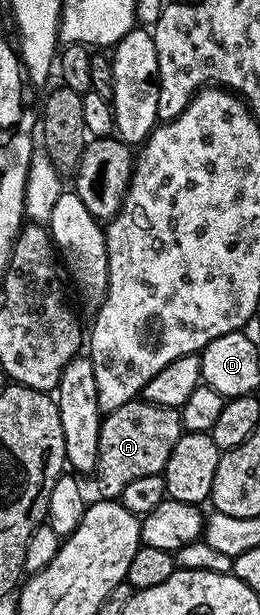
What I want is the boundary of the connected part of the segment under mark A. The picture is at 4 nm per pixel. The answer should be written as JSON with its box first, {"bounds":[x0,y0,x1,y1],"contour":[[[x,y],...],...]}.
{"bounds":[95,398,182,498],"contour":[[[144,398],[127,402],[108,413],[101,422],[95,473],[97,484],[101,487],[100,495],[105,498],[120,497],[127,482],[135,482],[135,478],[147,478],[147,474],[164,473],[167,458],[171,458],[171,450],[175,450],[175,442],[179,442],[182,434],[178,409],[152,404]]]}

